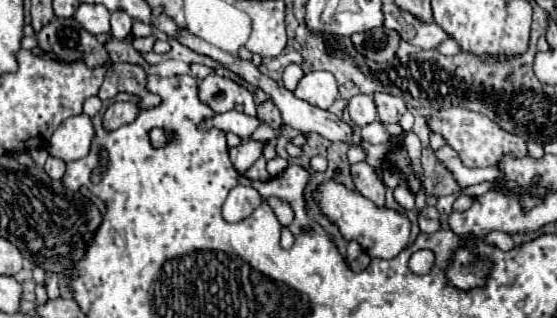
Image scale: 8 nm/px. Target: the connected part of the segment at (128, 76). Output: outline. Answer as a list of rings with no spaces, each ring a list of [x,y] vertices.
[[[111,64],[105,72],[99,98],[107,100],[119,92],[143,96],[145,94],[145,70],[137,64]]]

